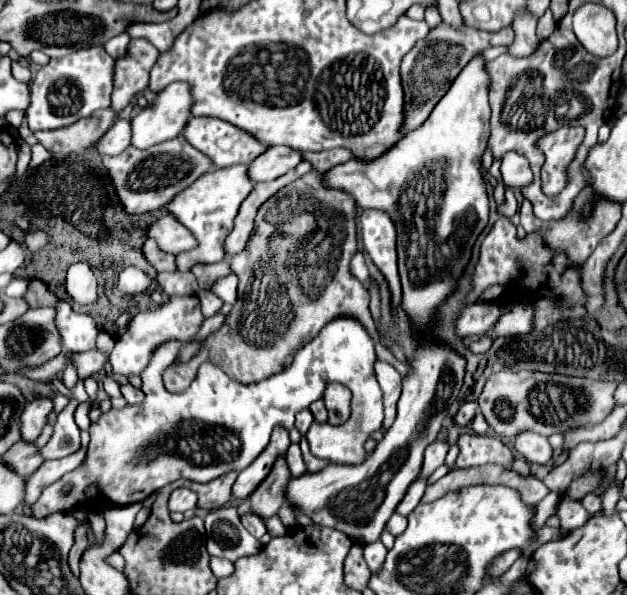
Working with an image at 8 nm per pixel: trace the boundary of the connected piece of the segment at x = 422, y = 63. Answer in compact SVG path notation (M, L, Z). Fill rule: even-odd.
M440 23L438 27L434 27L426 39L418 41L402 59L402 87L404 87L404 113L406 113L406 121L402 123L402 135L414 131L416 127L420 127L430 111L436 107L436 103L440 101L438 93L446 93L452 85L452 81L458 77L458 73L464 69L464 65L476 55L482 53L488 47L494 45L512 45L514 43L514 29L506 27L500 29L498 33L490 33L490 31L480 31L480 29L470 29L470 27L462 27L462 29L452 29L446 23Z

